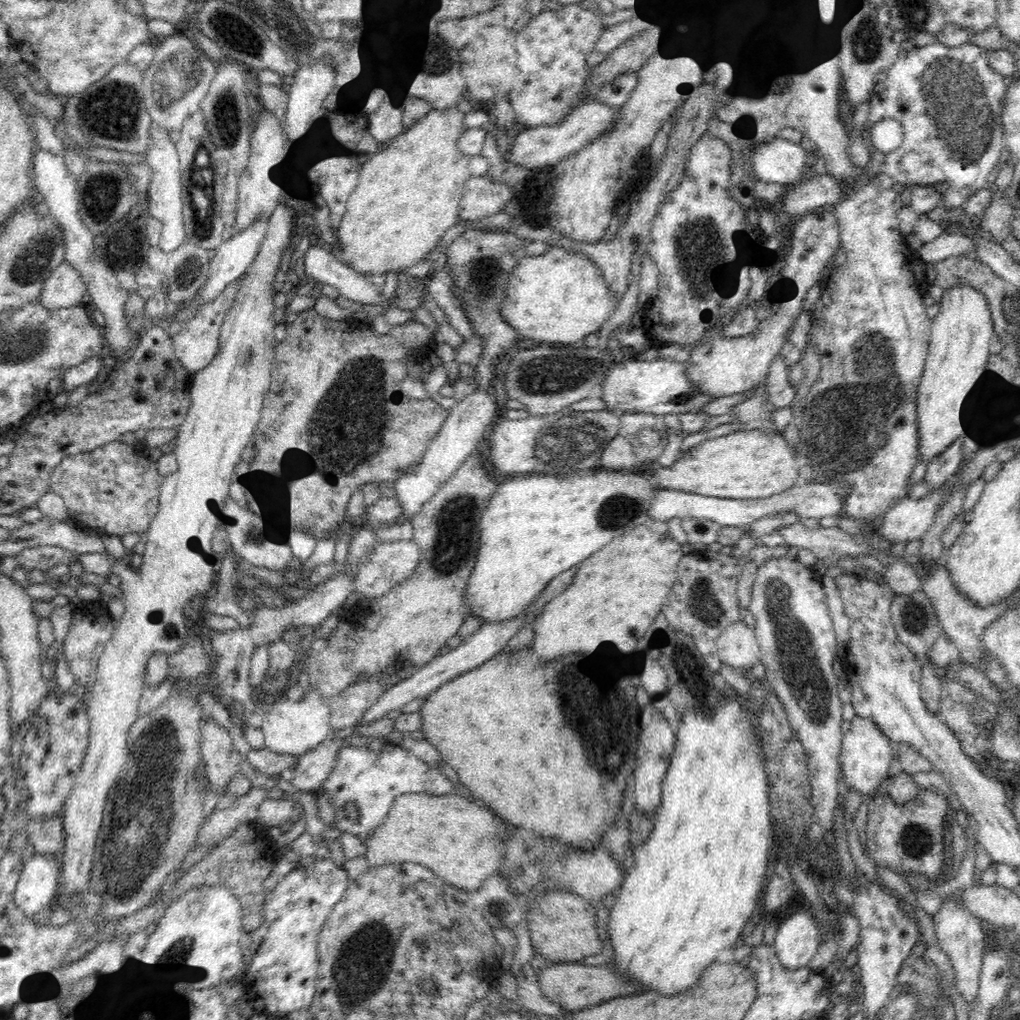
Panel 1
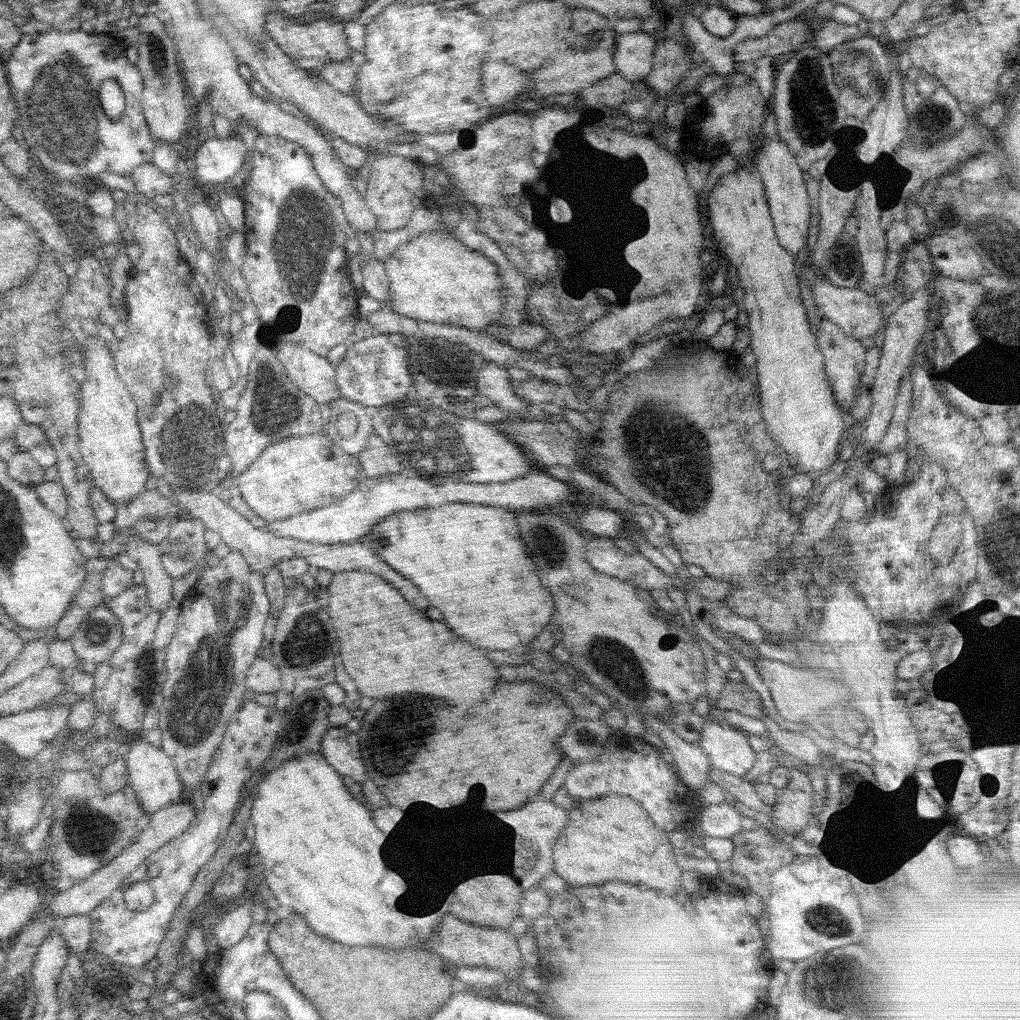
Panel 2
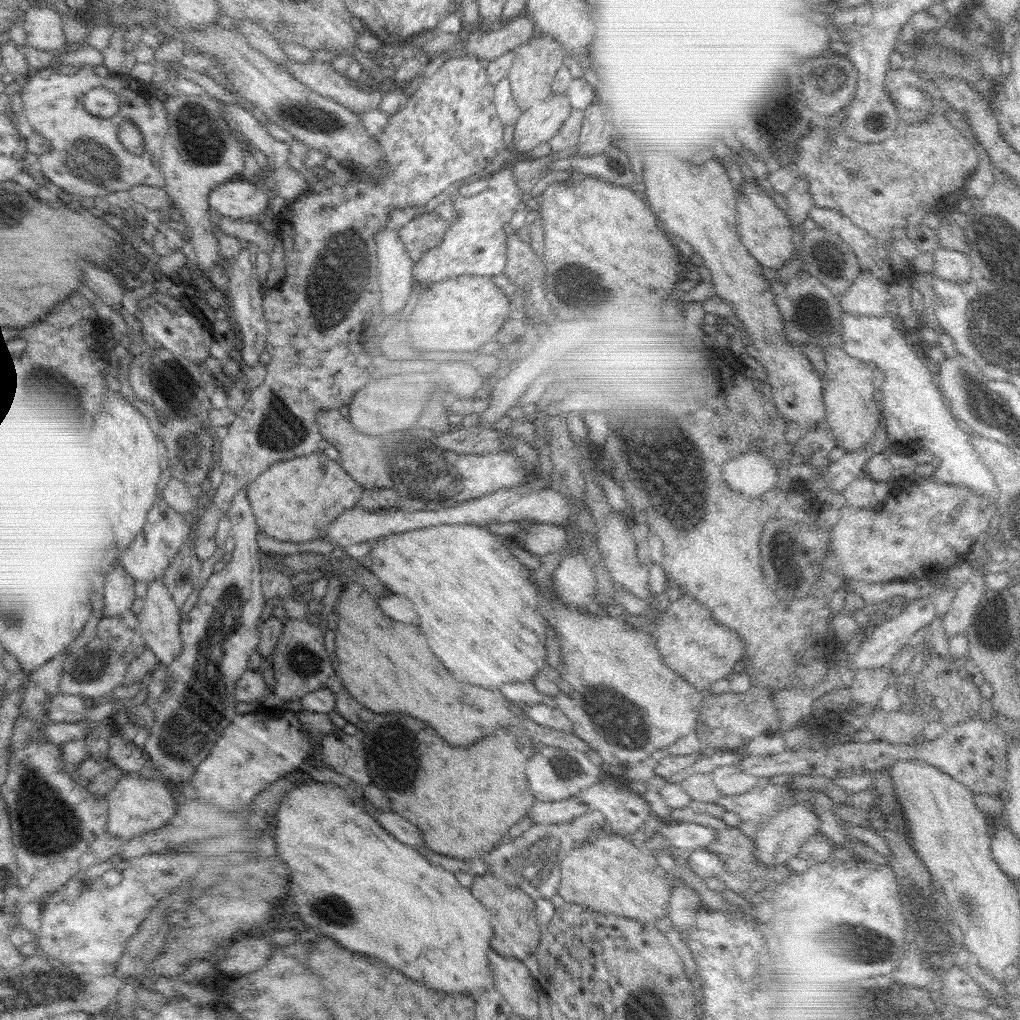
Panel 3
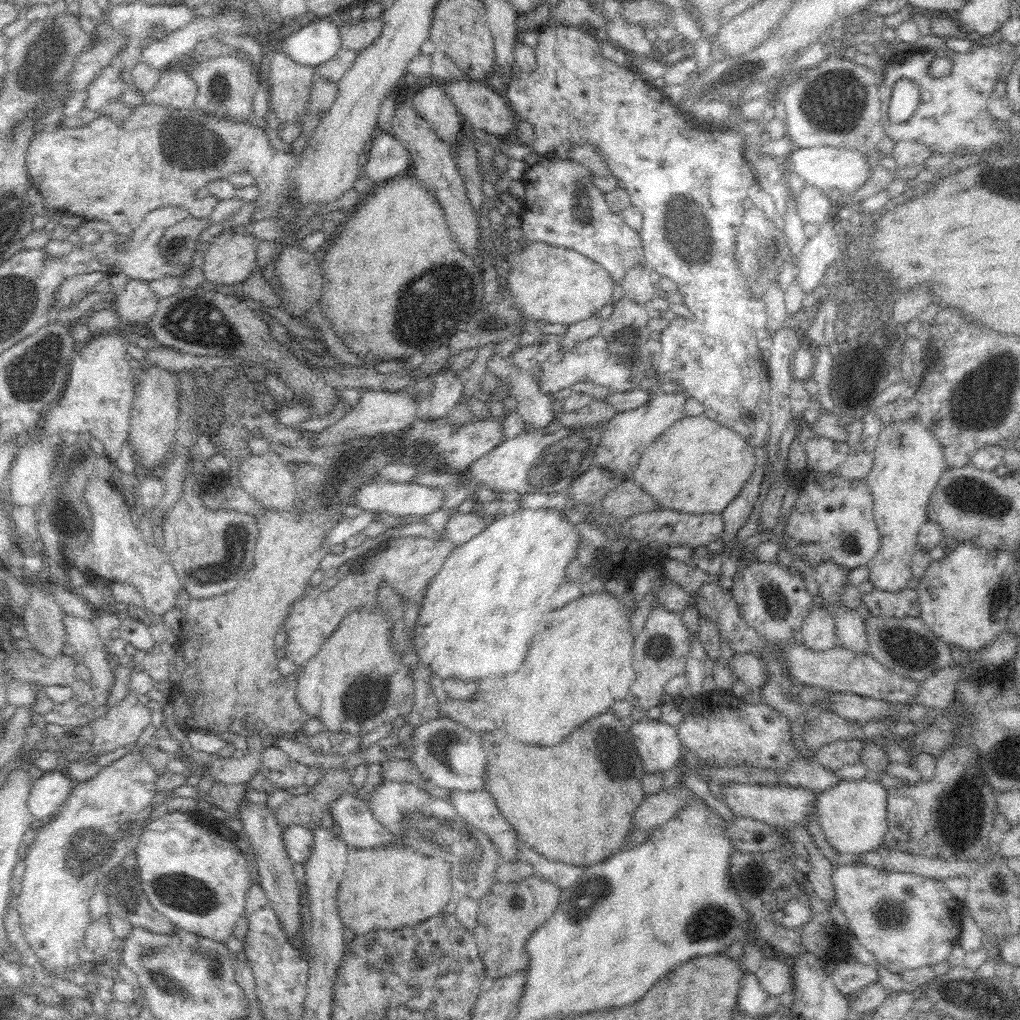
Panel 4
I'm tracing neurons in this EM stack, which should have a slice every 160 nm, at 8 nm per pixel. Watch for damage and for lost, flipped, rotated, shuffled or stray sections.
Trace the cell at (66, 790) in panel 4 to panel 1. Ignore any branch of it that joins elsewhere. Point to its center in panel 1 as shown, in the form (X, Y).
(38, 884)

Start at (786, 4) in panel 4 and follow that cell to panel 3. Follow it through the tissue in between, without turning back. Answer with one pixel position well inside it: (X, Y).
(329, 82)

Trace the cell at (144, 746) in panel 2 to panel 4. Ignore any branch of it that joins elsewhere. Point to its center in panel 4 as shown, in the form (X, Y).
(854, 818)

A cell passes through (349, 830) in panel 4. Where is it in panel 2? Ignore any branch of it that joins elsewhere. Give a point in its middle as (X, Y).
(723, 821)

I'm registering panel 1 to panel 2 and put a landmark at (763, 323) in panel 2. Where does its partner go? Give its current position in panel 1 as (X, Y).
(266, 312)

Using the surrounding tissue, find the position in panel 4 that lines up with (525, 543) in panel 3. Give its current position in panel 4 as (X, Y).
(460, 524)

